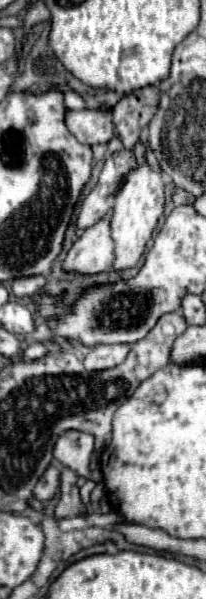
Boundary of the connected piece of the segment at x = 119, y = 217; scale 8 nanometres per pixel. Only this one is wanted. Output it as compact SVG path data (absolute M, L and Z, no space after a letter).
M139 165L123 179L123 185L115 195L115 207L111 213L111 237L115 243L113 271L135 267L141 261L147 243L163 215L163 205L165 205L163 187L165 183L161 171L155 165Z

